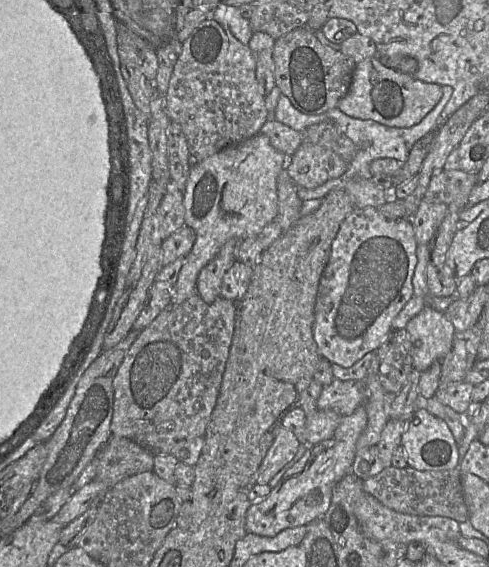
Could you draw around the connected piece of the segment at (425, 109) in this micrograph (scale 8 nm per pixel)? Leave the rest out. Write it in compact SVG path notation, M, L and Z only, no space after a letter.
M370 57L356 64L349 91L337 108L352 118L373 120L387 127L408 128L421 122L441 95L440 85L422 82L412 75L384 66L378 57Z

